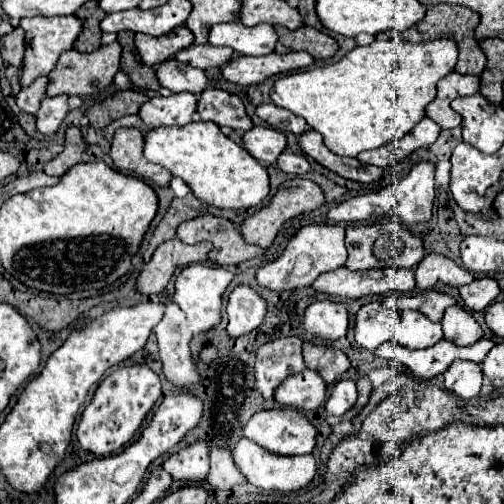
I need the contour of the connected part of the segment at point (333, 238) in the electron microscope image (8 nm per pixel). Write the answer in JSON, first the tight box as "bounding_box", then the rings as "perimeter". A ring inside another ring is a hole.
{"bounding_box":[256,225,346,291],"perimeter":[[[308,225],[302,227],[288,243],[282,257],[272,263],[266,263],[258,269],[256,281],[260,287],[270,291],[288,291],[298,287],[310,287],[318,275],[334,271],[346,263],[344,247],[344,227],[342,225]]]}

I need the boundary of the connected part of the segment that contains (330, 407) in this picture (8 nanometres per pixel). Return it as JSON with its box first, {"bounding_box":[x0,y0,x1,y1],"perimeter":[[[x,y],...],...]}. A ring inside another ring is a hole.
{"bounding_box":[326,381,358,415],"perimeter":[[[338,381],[332,387],[332,393],[326,401],[326,411],[332,415],[344,415],[354,407],[356,399],[358,399],[356,383],[354,381]]]}

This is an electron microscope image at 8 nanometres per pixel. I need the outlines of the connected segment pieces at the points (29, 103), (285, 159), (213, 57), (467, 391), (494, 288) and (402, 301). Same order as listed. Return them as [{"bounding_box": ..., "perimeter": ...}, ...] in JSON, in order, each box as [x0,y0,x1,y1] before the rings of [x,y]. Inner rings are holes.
[{"bounding_box":[16,77,50,115],"perimeter":[[[42,77],[42,79],[36,79],[32,85],[24,87],[24,89],[16,95],[16,103],[18,103],[18,107],[20,107],[22,111],[26,111],[26,113],[36,115],[38,109],[40,109],[42,99],[46,97],[48,83],[50,83],[50,79]]]},{"bounding_box":[278,153,312,175],"perimeter":[[[282,153],[278,157],[278,169],[282,169],[284,173],[290,173],[290,175],[306,175],[312,171],[308,159],[304,155],[296,155],[296,153]]]},{"bounding_box":[176,45,234,69],"perimeter":[[[192,45],[176,55],[178,61],[188,63],[198,69],[210,69],[210,67],[224,67],[234,57],[234,51],[230,47],[214,47],[214,45]]]},{"bounding_box":[444,361,482,399],"perimeter":[[[454,361],[444,373],[444,385],[462,399],[478,397],[482,387],[482,369],[470,361]]]},{"bounding_box":[460,277,500,311],"perimeter":[[[478,277],[474,283],[460,287],[460,297],[470,311],[484,311],[500,295],[500,287],[492,277]]]},{"bounding_box":[384,291,456,323],"perimeter":[[[424,291],[418,295],[388,295],[384,299],[386,307],[396,309],[396,311],[404,311],[404,309],[412,309],[412,311],[420,311],[422,315],[426,315],[430,321],[438,323],[444,315],[444,311],[454,305],[456,301],[446,295],[446,293],[438,293],[438,291]]]}]

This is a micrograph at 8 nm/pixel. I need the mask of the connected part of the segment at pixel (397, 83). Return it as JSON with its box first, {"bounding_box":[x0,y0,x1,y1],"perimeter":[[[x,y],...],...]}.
{"bounding_box":[272,37,458,157],"perimeter":[[[380,37],[374,43],[366,47],[356,47],[350,51],[344,59],[326,65],[326,67],[314,67],[300,73],[290,73],[286,77],[280,77],[272,91],[272,103],[304,117],[312,129],[322,133],[324,143],[330,151],[344,155],[344,157],[356,157],[362,151],[376,149],[386,145],[392,139],[400,139],[410,129],[426,117],[426,105],[434,101],[438,93],[438,81],[454,73],[454,67],[458,63],[458,45],[454,39],[434,39],[426,43],[408,43],[398,37]]]}

